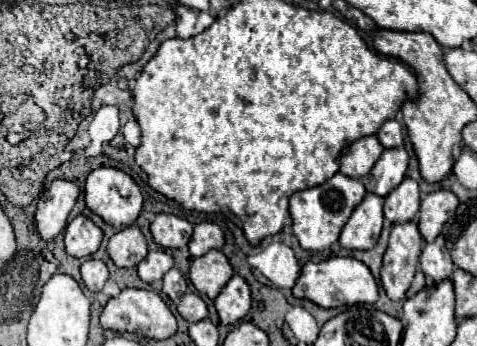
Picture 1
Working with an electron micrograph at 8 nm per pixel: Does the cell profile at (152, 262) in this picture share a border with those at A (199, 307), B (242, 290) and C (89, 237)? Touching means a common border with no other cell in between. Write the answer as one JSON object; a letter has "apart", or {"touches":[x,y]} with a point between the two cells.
{"A":"apart","B":"apart","C":"apart"}

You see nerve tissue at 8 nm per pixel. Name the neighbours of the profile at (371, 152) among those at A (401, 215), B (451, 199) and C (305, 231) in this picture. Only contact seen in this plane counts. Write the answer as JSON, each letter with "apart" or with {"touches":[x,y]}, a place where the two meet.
{"A":"apart","B":"apart","C":{"touches":[349,175]}}

